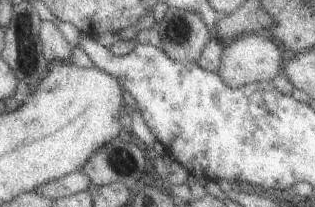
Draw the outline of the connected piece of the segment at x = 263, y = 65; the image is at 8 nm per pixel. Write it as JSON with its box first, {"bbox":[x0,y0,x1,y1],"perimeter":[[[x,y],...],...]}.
{"bbox":[218,34,283,89],"perimeter":[[[246,34],[225,43],[220,57],[218,77],[232,89],[248,83],[272,80],[282,69],[283,48],[268,34]]]}

